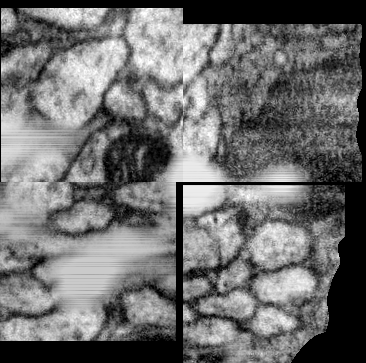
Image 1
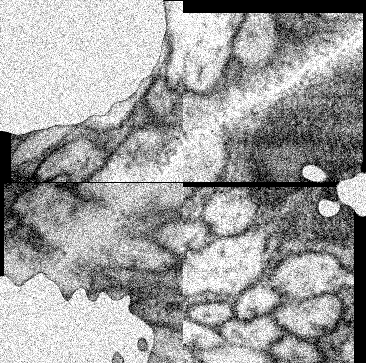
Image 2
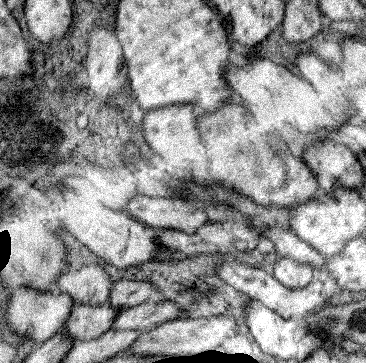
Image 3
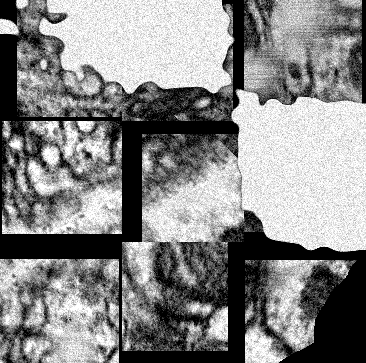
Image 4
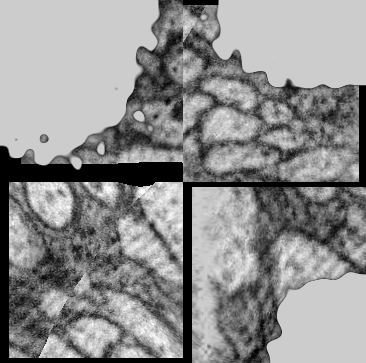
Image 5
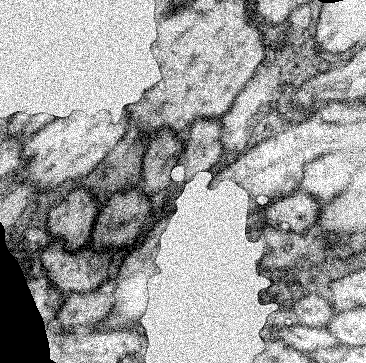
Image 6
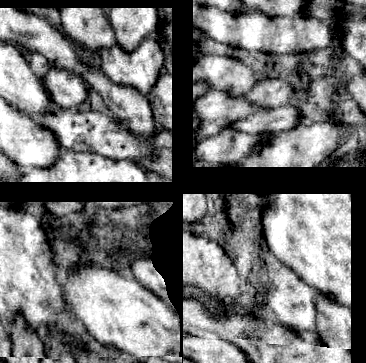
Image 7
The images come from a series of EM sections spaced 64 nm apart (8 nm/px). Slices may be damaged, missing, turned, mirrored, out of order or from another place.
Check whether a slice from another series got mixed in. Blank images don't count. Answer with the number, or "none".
4

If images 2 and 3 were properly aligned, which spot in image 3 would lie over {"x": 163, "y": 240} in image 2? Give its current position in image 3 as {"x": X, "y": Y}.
{"x": 212, "y": 220}

